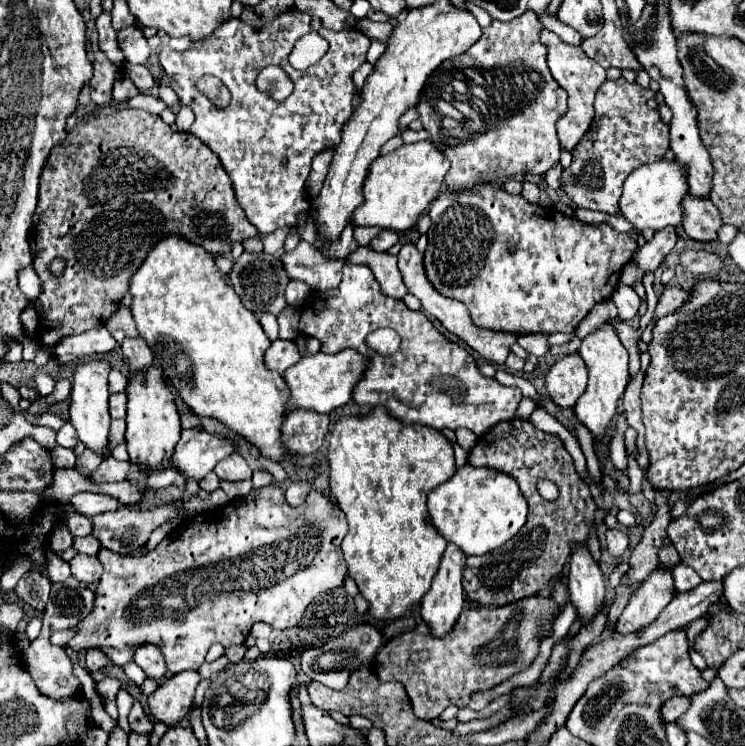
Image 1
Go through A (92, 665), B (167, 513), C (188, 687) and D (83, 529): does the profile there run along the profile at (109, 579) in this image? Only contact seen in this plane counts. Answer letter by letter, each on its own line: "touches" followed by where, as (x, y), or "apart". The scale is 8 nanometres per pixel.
A: touches (100, 649)
B: touches (117, 552)
C: touches (185, 669)
D: apart

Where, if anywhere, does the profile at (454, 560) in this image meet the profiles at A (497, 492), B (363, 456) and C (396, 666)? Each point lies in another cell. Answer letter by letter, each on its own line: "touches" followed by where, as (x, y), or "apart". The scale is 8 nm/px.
A: touches (458, 546)
B: touches (435, 573)
C: touches (448, 630)

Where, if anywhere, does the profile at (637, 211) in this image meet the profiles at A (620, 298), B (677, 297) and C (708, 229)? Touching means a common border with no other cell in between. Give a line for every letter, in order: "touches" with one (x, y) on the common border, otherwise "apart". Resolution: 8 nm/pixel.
A: apart
B: apart
C: touches (682, 208)

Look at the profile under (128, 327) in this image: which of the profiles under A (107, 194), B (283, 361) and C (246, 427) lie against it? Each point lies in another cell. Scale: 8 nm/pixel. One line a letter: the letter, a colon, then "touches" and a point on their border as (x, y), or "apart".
A: touches (112, 314)
B: apart
C: touches (134, 321)

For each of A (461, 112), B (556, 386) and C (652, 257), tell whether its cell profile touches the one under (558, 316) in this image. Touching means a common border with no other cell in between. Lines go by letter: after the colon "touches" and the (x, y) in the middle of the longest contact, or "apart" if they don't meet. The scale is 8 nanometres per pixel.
A: touches (469, 188)
B: apart
C: touches (624, 267)

